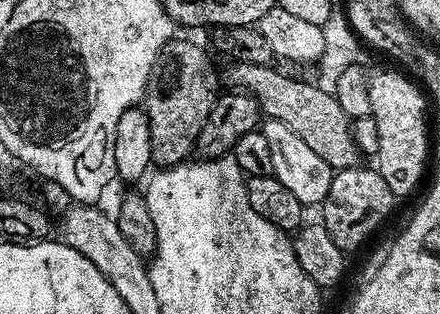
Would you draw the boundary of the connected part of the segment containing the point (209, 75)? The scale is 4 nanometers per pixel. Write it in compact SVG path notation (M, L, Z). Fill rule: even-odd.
M175 37L163 47L158 62L150 68L150 76L146 82L144 110L150 122L150 157L155 164L158 163L159 168L185 163L195 154L200 129L204 129L208 113L212 113L220 88L218 88L218 75L214 72L214 63L210 60L211 52L207 51L198 43L189 43L186 39Z

